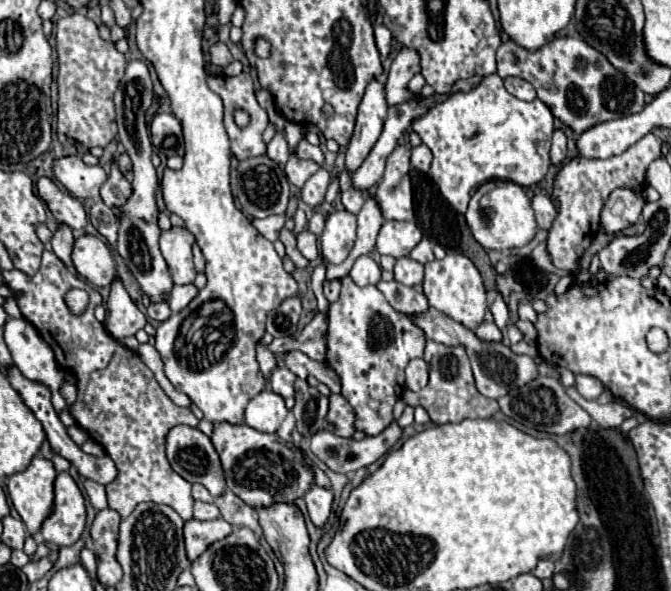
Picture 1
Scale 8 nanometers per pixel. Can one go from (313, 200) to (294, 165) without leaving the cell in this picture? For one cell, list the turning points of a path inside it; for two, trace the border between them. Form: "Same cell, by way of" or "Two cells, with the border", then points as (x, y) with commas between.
Two cells, with the border (299, 189), (303, 188), (303, 185), (307, 182), (307, 179), (309, 179), (309, 177), (311, 177), (313, 173), (316, 173), (320, 169), (320, 166)

